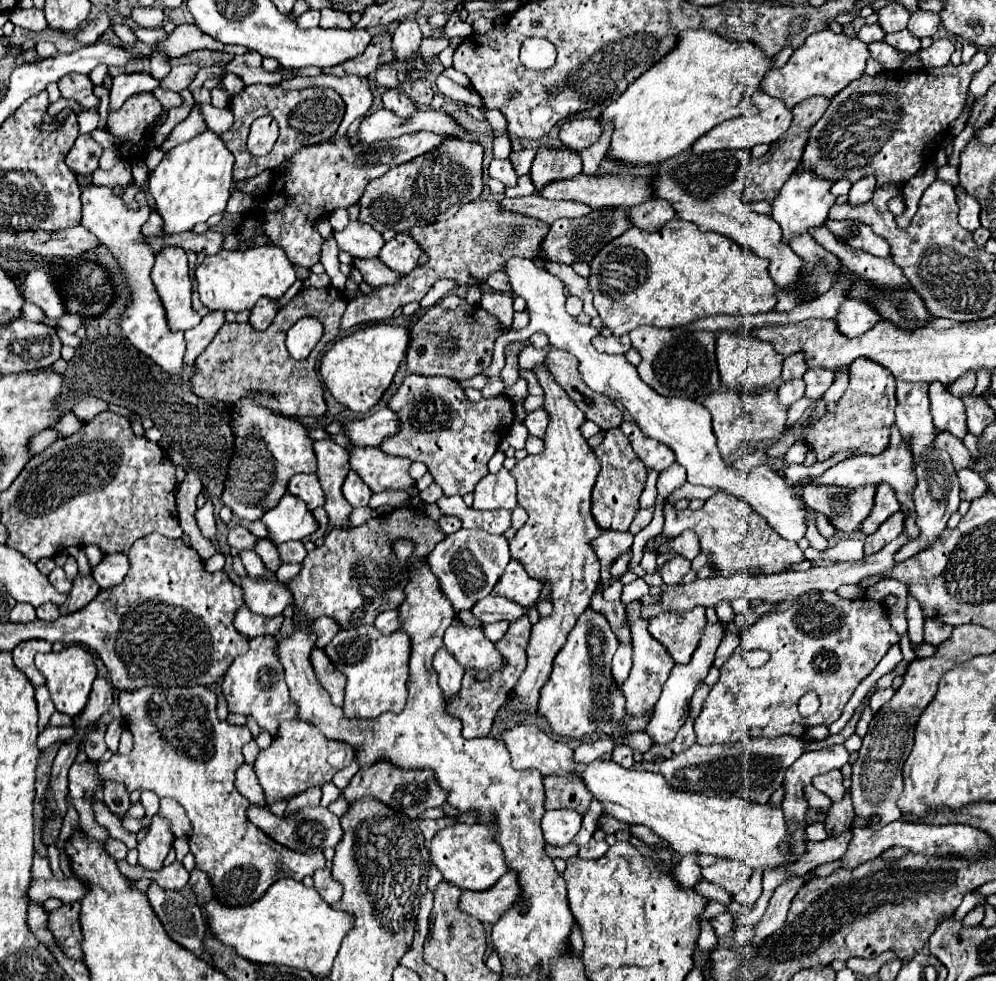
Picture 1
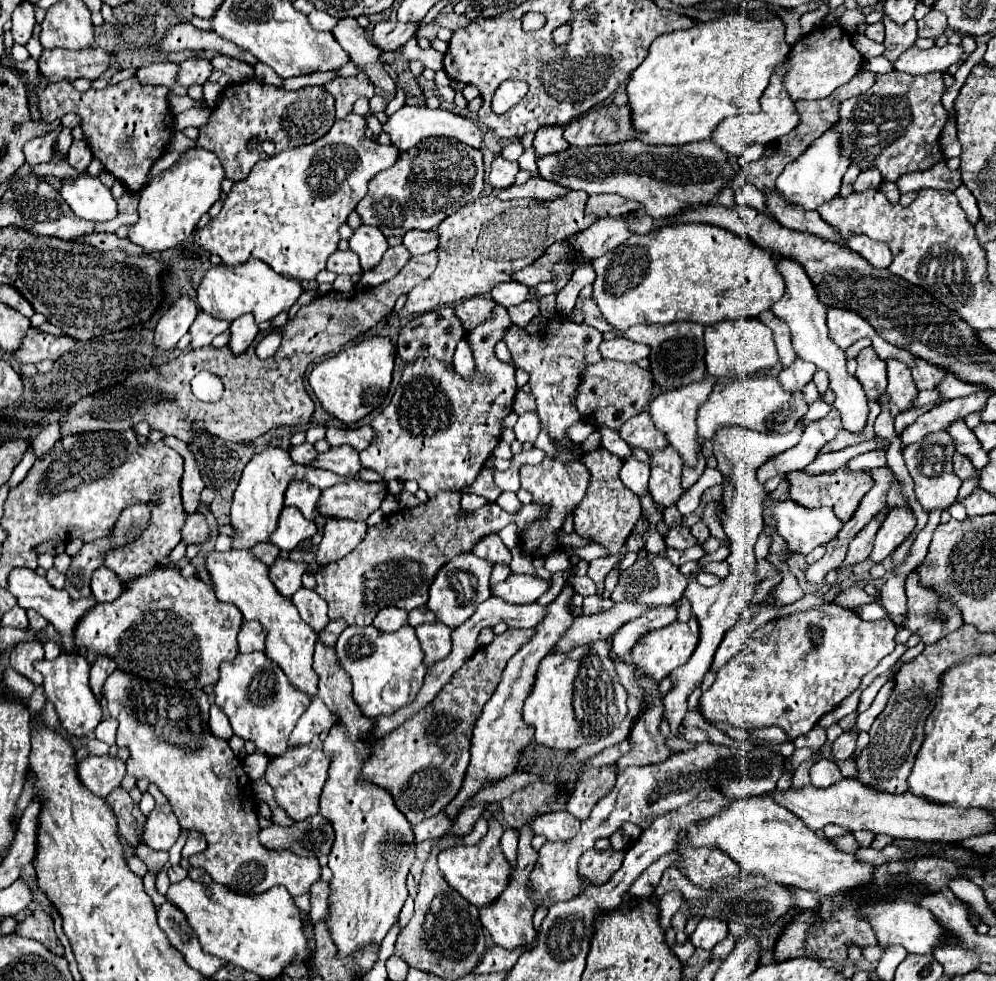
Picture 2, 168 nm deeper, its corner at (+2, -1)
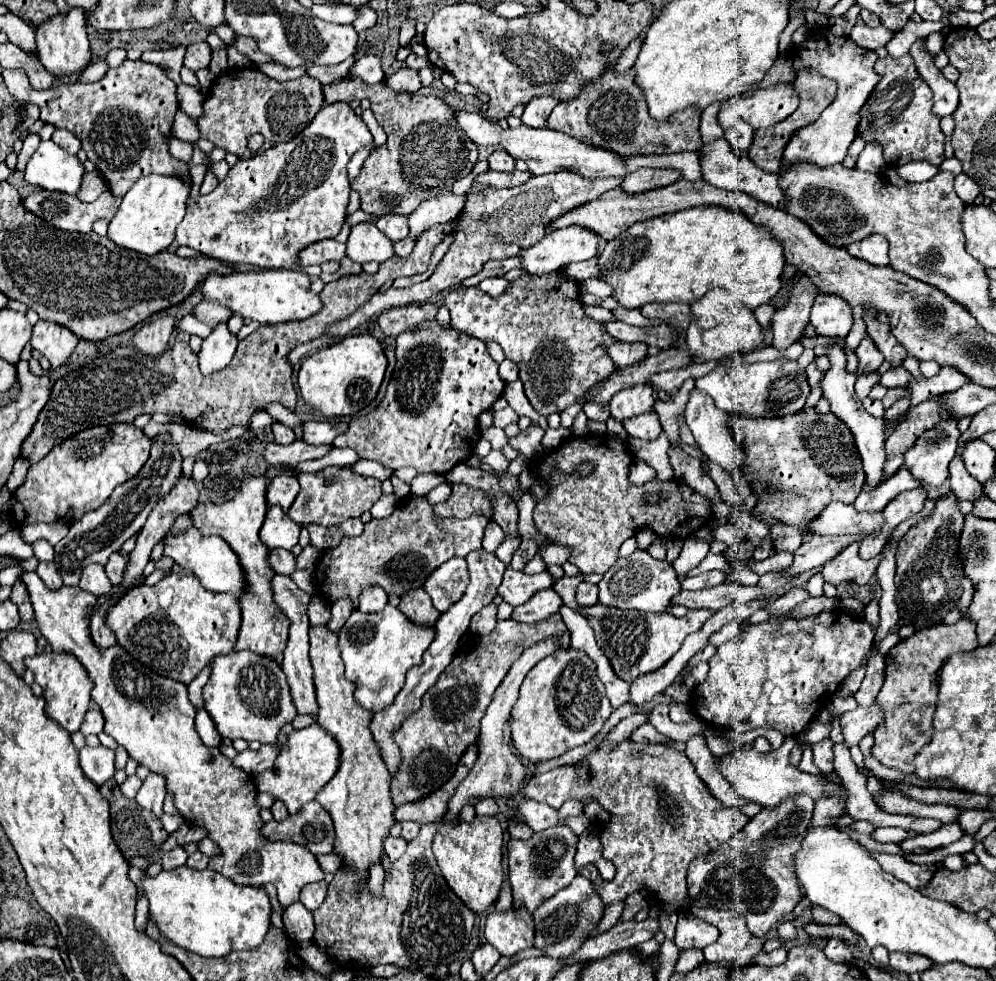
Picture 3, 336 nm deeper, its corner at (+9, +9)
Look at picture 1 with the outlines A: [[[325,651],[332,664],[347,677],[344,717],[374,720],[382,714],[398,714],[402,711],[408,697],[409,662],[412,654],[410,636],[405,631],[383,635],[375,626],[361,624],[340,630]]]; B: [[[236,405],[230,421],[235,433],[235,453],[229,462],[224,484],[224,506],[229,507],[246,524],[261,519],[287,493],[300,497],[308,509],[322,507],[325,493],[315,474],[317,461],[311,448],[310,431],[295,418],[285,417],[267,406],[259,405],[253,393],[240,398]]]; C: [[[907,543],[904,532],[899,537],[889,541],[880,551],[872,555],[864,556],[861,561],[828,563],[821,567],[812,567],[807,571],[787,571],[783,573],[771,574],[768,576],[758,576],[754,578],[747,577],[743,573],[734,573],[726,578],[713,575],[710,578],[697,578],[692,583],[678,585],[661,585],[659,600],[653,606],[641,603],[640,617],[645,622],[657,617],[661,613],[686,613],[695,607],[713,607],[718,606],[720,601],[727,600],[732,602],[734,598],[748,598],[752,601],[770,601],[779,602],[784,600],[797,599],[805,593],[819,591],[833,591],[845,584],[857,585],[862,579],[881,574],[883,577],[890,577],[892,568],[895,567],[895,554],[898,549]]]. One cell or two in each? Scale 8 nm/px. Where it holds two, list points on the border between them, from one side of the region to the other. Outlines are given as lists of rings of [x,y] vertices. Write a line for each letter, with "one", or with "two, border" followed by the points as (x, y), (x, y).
A: one
B: two, border (314, 474), (296, 473), (287, 482), (287, 492)
C: one

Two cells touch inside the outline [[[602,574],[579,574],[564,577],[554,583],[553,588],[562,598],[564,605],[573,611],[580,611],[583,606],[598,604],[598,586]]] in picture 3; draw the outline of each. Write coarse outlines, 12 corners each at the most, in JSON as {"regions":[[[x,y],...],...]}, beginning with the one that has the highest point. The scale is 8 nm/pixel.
{"regions":[[[602,574],[564,577],[553,588],[564,605],[573,611],[581,606],[575,601],[579,584],[598,583]],[[583,582],[575,593],[581,607],[598,604],[596,583]]]}

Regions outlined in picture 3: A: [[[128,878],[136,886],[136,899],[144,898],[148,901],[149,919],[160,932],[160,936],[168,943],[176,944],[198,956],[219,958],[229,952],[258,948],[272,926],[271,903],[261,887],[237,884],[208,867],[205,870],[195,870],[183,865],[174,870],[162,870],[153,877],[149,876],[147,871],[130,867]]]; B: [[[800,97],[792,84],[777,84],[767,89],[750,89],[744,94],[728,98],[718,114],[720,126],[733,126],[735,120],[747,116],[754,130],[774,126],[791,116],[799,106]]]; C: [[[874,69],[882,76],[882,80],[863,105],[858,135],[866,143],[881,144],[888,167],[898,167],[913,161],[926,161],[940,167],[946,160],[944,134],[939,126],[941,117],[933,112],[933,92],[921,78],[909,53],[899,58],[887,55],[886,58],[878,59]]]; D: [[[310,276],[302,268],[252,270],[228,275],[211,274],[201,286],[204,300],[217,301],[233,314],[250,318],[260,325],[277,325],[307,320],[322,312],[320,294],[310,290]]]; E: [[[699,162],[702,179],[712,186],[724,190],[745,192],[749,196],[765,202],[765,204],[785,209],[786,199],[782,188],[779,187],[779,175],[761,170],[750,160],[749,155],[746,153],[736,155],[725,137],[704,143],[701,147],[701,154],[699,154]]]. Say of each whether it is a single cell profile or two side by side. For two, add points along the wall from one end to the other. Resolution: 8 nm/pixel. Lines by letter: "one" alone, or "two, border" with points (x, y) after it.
A: one
B: one
C: one
D: one
E: one

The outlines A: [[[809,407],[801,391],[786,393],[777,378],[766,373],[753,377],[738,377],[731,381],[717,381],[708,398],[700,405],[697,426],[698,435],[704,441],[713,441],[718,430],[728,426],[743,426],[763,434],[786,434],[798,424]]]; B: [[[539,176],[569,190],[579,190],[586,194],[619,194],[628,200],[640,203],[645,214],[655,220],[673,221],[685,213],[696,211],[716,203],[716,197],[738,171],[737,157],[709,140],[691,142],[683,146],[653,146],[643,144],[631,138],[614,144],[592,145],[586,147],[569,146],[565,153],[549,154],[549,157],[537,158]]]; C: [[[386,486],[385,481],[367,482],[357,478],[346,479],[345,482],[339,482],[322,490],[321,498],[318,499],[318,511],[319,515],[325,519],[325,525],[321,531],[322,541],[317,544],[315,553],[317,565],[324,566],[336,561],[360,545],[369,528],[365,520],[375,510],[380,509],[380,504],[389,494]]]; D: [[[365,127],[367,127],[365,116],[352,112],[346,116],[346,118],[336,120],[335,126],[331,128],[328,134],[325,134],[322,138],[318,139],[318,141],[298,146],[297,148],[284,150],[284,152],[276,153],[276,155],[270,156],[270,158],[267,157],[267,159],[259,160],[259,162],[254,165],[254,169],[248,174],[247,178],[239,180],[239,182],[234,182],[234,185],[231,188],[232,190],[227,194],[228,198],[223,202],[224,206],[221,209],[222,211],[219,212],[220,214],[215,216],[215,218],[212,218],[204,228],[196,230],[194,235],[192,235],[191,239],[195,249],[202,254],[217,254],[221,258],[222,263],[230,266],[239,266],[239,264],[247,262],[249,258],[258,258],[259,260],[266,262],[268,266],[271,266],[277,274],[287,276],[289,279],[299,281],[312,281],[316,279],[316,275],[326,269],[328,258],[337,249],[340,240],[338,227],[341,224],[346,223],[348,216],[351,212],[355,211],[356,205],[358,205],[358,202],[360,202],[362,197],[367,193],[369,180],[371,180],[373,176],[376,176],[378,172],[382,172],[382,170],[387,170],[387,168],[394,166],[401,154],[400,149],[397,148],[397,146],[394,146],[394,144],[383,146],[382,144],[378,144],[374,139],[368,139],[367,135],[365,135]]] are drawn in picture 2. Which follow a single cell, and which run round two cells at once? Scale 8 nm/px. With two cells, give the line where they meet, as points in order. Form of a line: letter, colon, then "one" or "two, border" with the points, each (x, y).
A: one
B: one
C: two, border (323, 517), (331, 515), (364, 521)
D: one

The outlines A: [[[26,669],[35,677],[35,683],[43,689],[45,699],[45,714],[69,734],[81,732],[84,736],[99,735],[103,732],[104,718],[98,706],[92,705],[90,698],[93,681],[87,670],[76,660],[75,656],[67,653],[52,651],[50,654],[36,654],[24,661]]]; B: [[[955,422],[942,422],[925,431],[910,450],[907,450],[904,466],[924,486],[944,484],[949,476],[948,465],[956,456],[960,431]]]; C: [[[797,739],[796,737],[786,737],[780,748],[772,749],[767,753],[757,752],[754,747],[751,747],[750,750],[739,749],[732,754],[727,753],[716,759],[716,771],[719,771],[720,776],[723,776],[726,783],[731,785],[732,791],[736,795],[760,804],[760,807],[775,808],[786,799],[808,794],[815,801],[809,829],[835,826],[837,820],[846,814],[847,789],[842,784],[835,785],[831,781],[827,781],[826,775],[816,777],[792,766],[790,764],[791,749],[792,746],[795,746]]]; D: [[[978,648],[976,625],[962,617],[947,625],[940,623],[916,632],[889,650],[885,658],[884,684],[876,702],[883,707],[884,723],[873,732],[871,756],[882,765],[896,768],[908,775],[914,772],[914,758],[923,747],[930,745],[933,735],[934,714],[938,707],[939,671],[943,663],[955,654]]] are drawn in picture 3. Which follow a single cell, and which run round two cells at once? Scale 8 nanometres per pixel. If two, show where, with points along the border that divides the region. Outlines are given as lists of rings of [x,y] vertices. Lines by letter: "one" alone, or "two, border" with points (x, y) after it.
A: two, border (92, 705), (85, 712), (78, 731)
B: one
C: two, border (844, 800), (836, 795), (824, 794), (815, 801)
D: one

